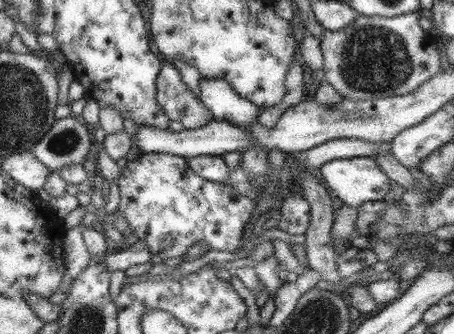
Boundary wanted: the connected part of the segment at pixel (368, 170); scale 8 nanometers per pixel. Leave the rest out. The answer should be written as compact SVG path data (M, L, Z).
M371 157L330 160L317 168L316 174L331 194L336 196L343 205L351 208L356 208L367 200L371 200L371 202L375 202L375 200L383 201L383 196L389 192L387 175Z

